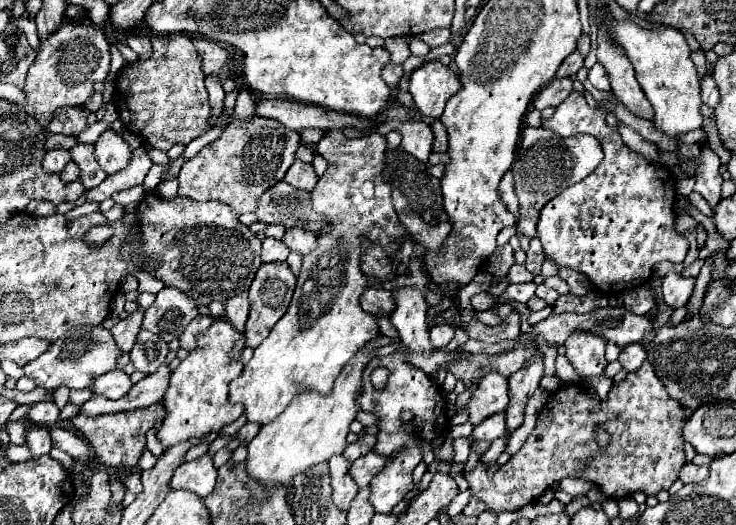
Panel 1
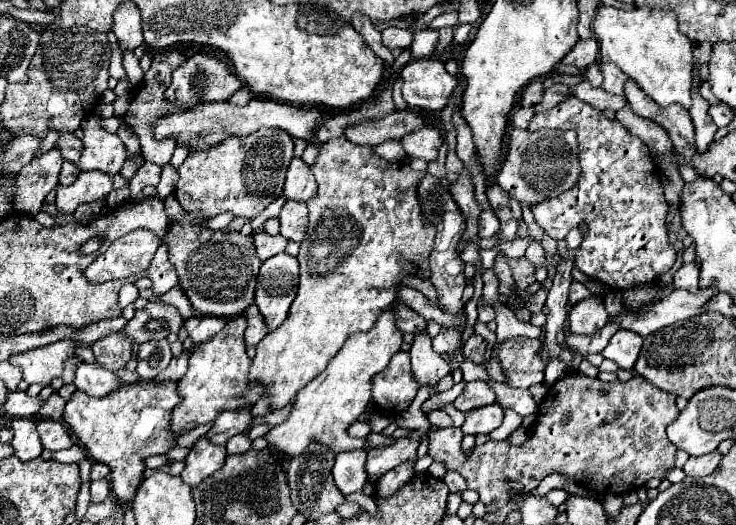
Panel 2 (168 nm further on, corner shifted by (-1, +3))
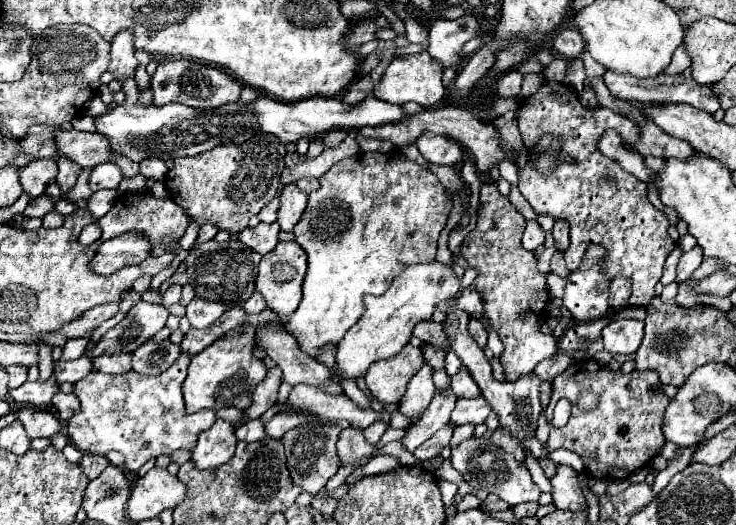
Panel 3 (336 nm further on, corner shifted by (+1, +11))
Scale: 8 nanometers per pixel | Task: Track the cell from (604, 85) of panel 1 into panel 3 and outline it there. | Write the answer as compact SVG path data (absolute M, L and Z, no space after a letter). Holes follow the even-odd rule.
M609 72L603 76L607 88L611 90L613 96L623 98L623 100L631 100L631 102L683 102L683 104L691 104L699 110L705 110L709 114L715 114L719 110L719 102L715 100L715 96L711 94L709 86L701 86L697 84L693 78L685 78L683 74L673 74L673 76L657 76L657 78L635 78L631 74L615 74Z

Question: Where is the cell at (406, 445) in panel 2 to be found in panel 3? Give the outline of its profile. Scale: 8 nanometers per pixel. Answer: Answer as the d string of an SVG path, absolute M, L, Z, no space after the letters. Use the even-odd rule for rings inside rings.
M437 392L435 398L431 400L429 408L423 412L423 416L419 420L415 420L407 430L405 436L401 440L401 444L409 450L415 452L417 446L421 446L427 438L431 438L437 430L441 430L443 426L449 424L449 416L455 408L455 396L453 392L449 394L441 394Z

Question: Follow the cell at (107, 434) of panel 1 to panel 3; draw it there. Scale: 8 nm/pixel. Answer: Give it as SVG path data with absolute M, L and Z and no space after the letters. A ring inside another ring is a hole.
M181 354L177 362L159 376L143 376L139 372L103 374L93 370L89 376L73 384L73 394L81 402L81 410L67 422L67 436L81 452L105 456L117 450L125 456L125 470L137 472L149 458L159 454L171 456L171 452L195 448L197 436L211 428L215 422L215 410L199 410L185 414L181 386L187 376L191 356Z

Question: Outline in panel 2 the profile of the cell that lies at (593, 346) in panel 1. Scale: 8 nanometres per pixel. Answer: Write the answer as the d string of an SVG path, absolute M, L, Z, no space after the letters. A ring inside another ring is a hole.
M589 296L581 302L577 302L569 314L569 328L573 334L593 336L607 322L609 322L609 314L605 310L603 298L599 298L599 296Z

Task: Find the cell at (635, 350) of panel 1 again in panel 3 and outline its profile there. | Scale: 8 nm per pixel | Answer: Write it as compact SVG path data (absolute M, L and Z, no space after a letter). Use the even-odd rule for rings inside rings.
M615 320L603 328L603 344L611 354L633 354L643 340L643 322Z

